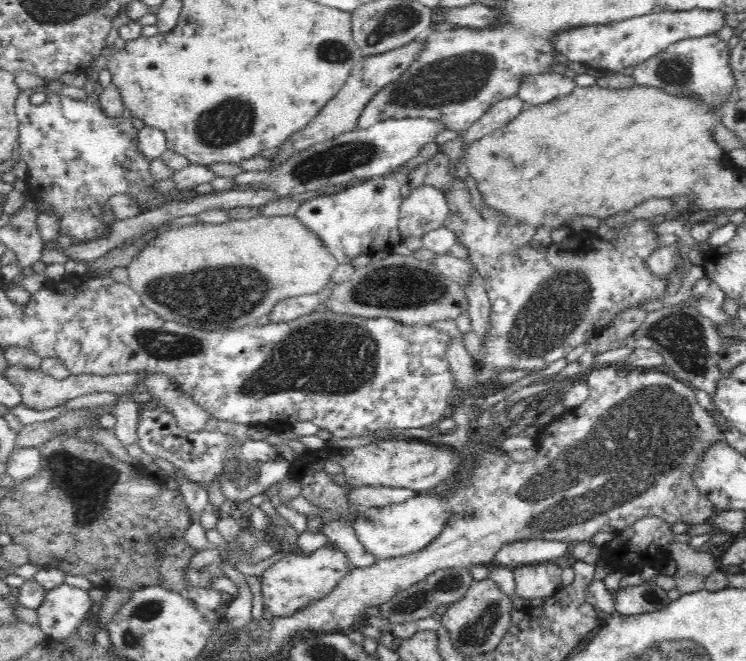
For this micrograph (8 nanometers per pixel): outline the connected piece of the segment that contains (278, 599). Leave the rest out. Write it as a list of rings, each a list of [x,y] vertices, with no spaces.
[[[331,540],[310,555],[288,554],[261,574],[263,606],[272,616],[292,616],[314,600],[328,596],[336,585],[354,568],[348,557]]]

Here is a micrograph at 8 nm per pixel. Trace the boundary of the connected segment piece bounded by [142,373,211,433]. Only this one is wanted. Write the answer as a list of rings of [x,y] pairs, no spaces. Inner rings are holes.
[[[165,373],[142,374],[145,374],[146,391],[152,395],[151,403],[164,406],[165,412],[170,411],[184,430],[190,433],[204,431],[211,414],[195,404],[174,377]]]

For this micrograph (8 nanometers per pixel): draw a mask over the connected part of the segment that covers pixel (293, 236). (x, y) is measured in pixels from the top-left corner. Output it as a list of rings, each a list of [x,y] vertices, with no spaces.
[[[258,215],[247,219],[228,219],[223,223],[195,223],[172,228],[168,232],[158,235],[148,246],[146,246],[130,264],[127,272],[129,275],[129,285],[139,295],[144,306],[152,310],[164,319],[168,319],[180,324],[206,331],[222,331],[242,328],[246,325],[256,324],[258,319],[264,315],[270,315],[278,302],[284,298],[293,298],[302,294],[317,294],[324,289],[331,280],[331,275],[337,270],[339,263],[328,251],[324,242],[296,215]]]

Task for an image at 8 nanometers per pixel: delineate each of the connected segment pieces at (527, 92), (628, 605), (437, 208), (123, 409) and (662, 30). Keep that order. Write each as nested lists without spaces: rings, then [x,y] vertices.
[[[558,73],[534,74],[528,78],[522,78],[522,84],[518,90],[518,96],[523,102],[524,108],[540,106],[554,100],[568,96],[577,84],[571,77]]]
[[[647,580],[637,586],[618,589],[615,612],[625,616],[656,612],[666,608],[671,602],[667,591]]]
[[[430,185],[411,190],[408,197],[403,198],[399,210],[398,228],[401,239],[410,236],[422,238],[430,230],[443,226],[448,218],[448,199],[446,192]]]
[[[120,394],[113,407],[113,414],[117,418],[114,426],[115,435],[124,443],[132,446],[138,444],[139,408],[129,394]]]
[[[692,9],[689,11],[658,11],[629,19],[565,30],[553,41],[554,50],[564,53],[569,62],[581,62],[598,71],[621,72],[627,66],[636,66],[666,50],[674,42],[686,38],[702,38],[718,34],[724,28],[727,15],[719,10]]]

